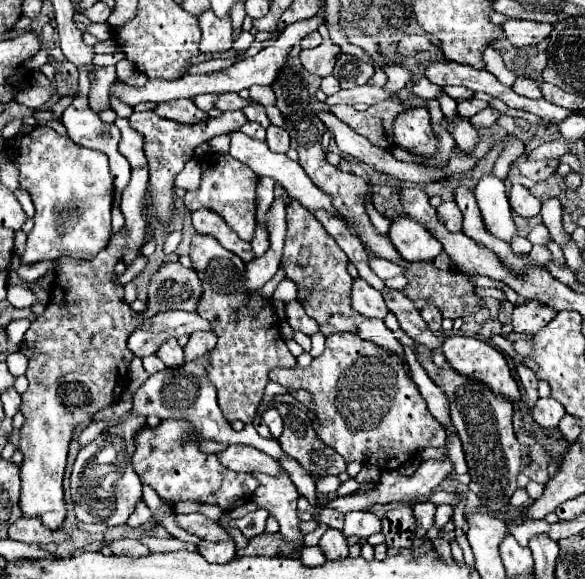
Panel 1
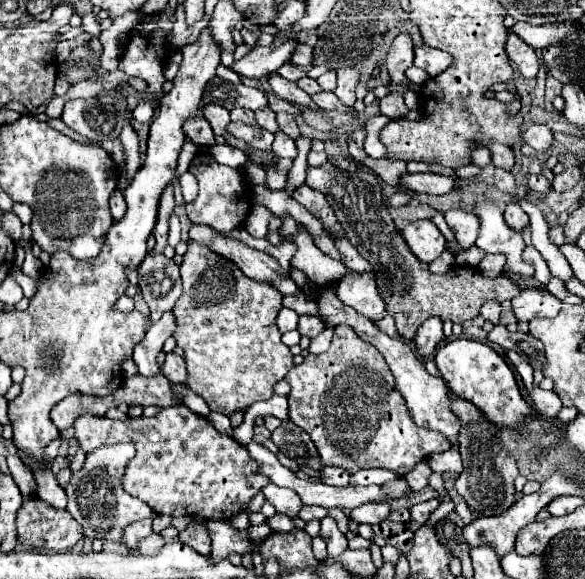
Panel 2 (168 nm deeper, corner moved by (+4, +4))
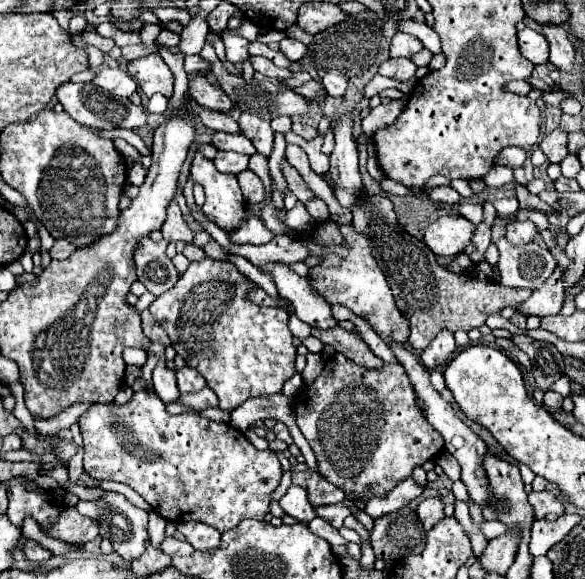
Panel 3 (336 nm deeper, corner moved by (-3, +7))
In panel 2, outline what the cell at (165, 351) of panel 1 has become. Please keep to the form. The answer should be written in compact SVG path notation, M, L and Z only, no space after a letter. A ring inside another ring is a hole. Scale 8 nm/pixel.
M166 353L166 361L162 365L162 373L168 377L170 383L184 383L186 381L186 363L176 353Z

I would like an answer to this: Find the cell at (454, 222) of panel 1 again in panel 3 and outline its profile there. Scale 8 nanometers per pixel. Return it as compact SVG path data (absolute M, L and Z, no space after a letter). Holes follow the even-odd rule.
M481 222L481 224L477 226L477 232L475 232L471 244L467 246L465 254L467 254L475 264L479 264L479 262L485 260L485 252L487 252L487 248L489 248L489 244L491 244L491 228L489 228L485 222Z

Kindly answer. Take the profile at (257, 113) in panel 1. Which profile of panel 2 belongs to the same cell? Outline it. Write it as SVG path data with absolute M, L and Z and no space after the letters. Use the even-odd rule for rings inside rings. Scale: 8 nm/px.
M266 107L266 109L262 109L262 111L258 111L258 113L256 113L256 123L258 123L260 127L268 129L270 133L278 131L278 123L276 123L276 115L274 115L274 111L272 111L270 107Z

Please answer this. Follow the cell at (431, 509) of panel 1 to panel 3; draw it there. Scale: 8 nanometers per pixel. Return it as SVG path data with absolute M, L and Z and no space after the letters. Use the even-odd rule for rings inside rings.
M427 498L427 500L423 500L419 504L419 508L417 508L417 516L423 522L423 528L431 530L439 520L445 518L441 498Z

